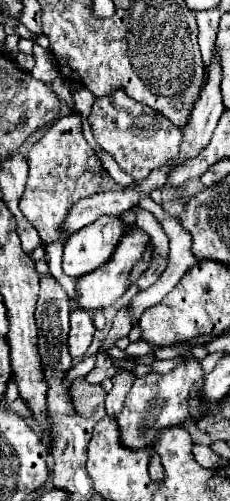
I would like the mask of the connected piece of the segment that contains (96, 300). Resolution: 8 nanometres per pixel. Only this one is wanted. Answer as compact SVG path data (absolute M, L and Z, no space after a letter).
M131 228L125 234L125 240L121 240L121 244L117 246L113 260L109 260L109 264L105 264L105 268L99 268L97 272L89 272L89 276L81 276L81 280L77 280L77 284L75 284L77 308L87 310L87 312L95 312L99 308L109 308L119 296L123 296L125 284L129 280L129 272L131 272L133 264L141 260L141 254L143 254L147 242L149 242L149 236L145 236L145 232L141 232L139 228Z

